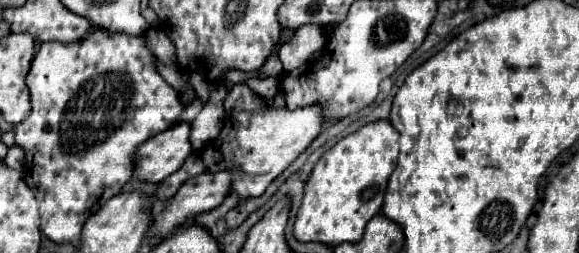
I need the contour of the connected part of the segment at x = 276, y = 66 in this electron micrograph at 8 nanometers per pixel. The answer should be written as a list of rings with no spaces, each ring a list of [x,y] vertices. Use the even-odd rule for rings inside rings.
[[[271,55],[271,57],[263,63],[263,67],[261,67],[259,71],[255,71],[253,77],[257,77],[259,73],[263,73],[263,75],[267,75],[267,77],[277,77],[277,75],[283,71],[282,63],[279,61],[277,55]],[[263,67],[265,67],[265,69],[263,69]]]

